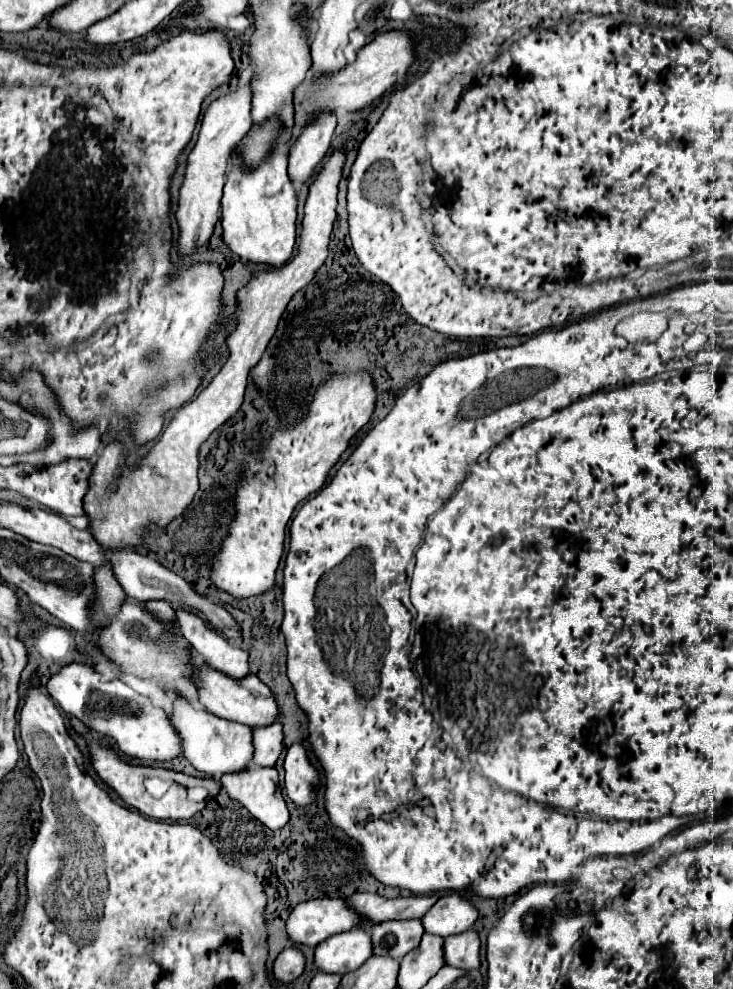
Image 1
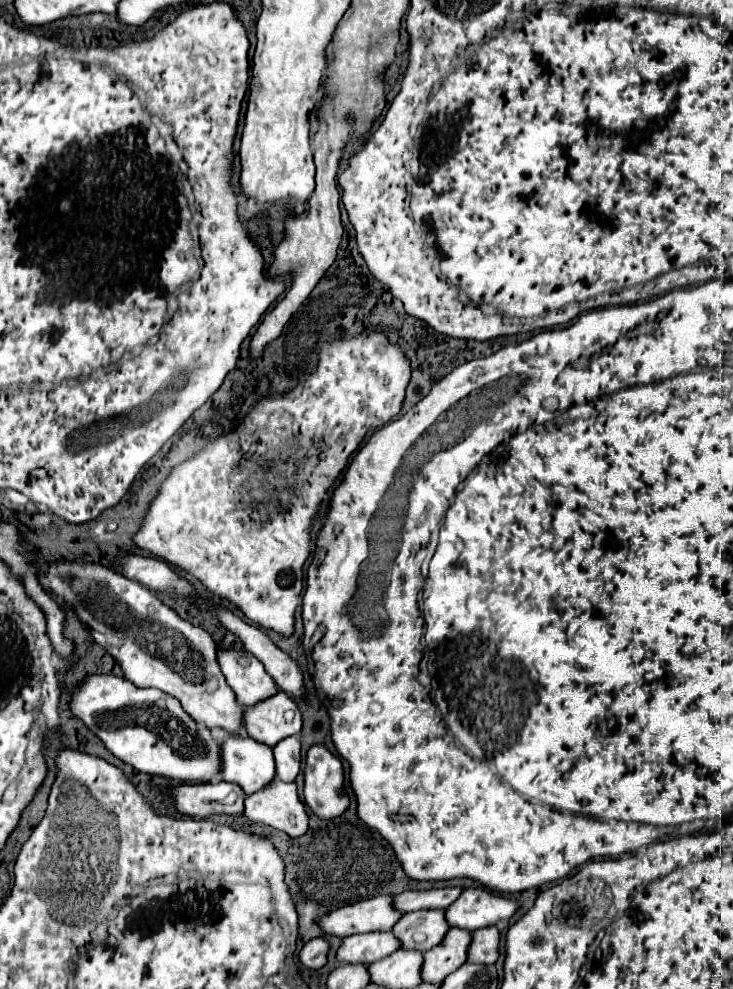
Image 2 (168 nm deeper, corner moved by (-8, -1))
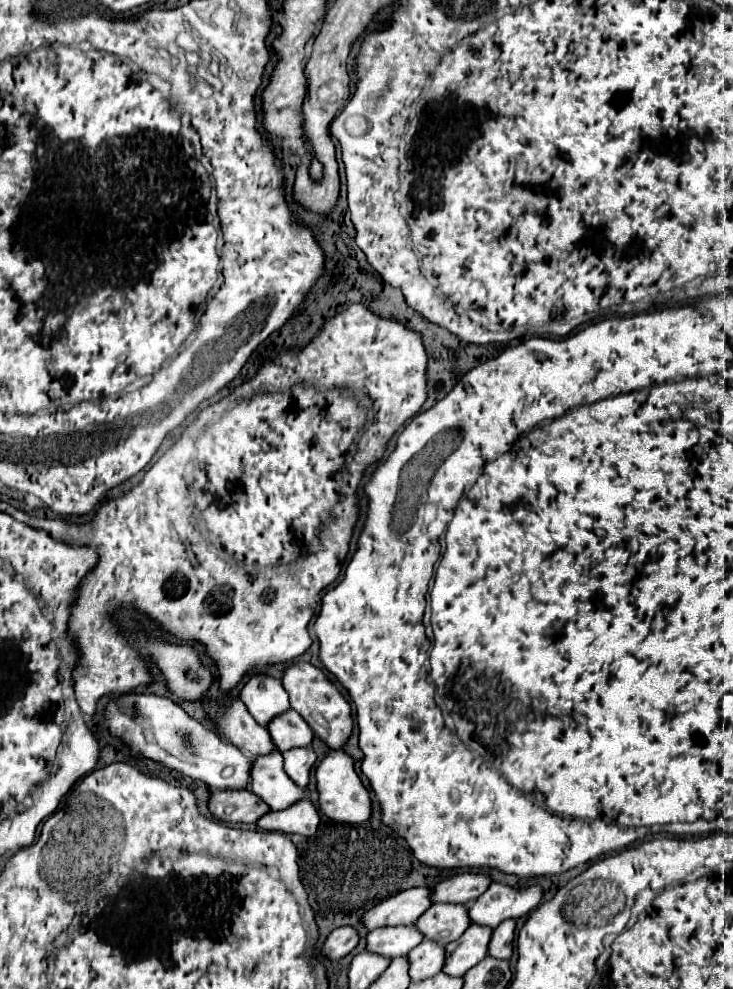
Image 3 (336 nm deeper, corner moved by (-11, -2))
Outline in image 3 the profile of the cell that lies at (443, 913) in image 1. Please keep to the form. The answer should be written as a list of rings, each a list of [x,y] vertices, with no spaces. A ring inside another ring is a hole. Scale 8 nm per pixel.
[[[493,883],[471,907],[469,917],[477,925],[497,927],[505,919],[517,919],[533,911],[543,899],[543,887],[509,887],[503,883]]]

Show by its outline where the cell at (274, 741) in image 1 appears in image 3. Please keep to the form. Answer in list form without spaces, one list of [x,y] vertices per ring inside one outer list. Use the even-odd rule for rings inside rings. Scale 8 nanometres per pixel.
[[[291,749],[283,753],[285,757],[285,773],[299,785],[299,787],[307,787],[309,783],[309,775],[311,769],[317,761],[313,749]]]

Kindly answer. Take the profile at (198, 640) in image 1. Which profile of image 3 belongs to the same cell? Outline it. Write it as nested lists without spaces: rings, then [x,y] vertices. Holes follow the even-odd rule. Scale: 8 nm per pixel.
[[[269,675],[251,677],[241,691],[241,701],[255,717],[255,721],[263,727],[267,727],[277,715],[291,709],[289,695],[283,689],[281,681]]]

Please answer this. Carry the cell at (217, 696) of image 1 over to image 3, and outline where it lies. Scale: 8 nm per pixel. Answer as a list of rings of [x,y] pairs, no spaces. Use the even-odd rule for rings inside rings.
[[[293,709],[283,713],[283,717],[277,717],[275,721],[271,721],[271,727],[267,729],[275,745],[279,745],[281,753],[295,749],[295,747],[309,747],[313,741],[311,727]]]

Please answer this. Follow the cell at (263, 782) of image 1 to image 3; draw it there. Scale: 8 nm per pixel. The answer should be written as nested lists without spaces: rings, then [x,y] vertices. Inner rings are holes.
[[[301,801],[299,805],[291,805],[283,813],[273,811],[267,813],[267,817],[259,819],[259,827],[267,831],[279,831],[285,835],[299,833],[299,835],[315,835],[317,827],[321,823],[321,815],[317,807],[311,801]]]

